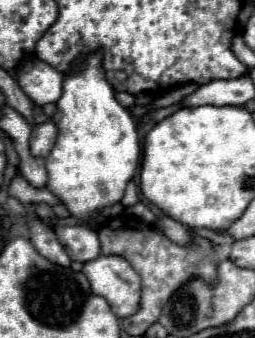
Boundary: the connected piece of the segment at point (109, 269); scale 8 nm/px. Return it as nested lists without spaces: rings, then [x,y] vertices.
[[[99,255],[95,261],[87,261],[83,265],[83,273],[87,275],[89,283],[91,283],[91,291],[95,295],[101,295],[107,299],[111,311],[123,319],[129,317],[131,313],[135,313],[135,309],[139,307],[139,289],[141,289],[141,281],[139,275],[131,269],[131,265],[123,259],[123,257],[115,257],[115,255]]]

